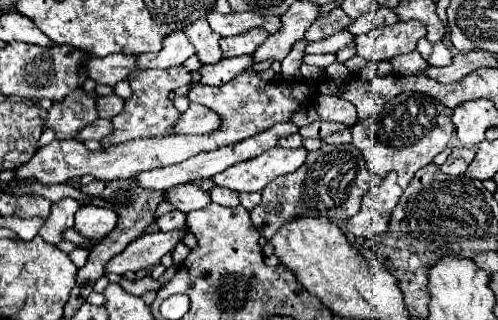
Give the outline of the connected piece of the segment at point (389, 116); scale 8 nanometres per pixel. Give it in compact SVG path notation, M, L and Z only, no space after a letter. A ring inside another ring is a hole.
M402 92L400 96L384 104L380 114L352 126L352 144L360 148L366 158L370 184L376 186L388 172L396 172L400 188L406 188L412 182L414 174L422 166L430 164L434 156L438 156L446 148L454 132L450 116L452 110L438 100L432 100L432 96L420 92Z

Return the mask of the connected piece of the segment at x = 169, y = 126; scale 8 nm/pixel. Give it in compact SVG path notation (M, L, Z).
M182 65L168 69L148 69L144 72L132 72L128 82L132 88L132 96L124 102L124 110L112 118L112 134L100 140L102 148L110 148L114 144L130 142L144 136L170 136L174 134L174 124L180 120L180 112L174 108L169 94L177 88L192 81L190 72Z

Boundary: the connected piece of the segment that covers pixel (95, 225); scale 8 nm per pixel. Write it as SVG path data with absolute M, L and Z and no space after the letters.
M80 206L80 210L76 212L76 230L82 236L88 236L92 240L102 240L104 236L108 236L114 228L116 228L118 216L114 210L104 208L104 206Z

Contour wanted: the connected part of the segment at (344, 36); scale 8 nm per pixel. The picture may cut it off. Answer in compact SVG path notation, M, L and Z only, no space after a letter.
M336 32L328 38L322 38L318 42L308 42L306 44L306 54L326 54L326 52L338 52L346 44L352 44L354 36L348 32Z

